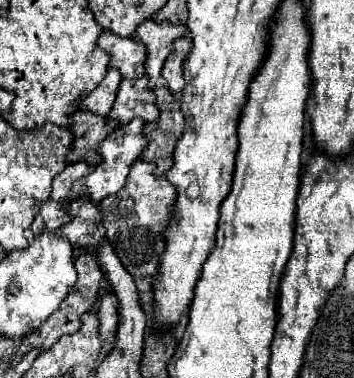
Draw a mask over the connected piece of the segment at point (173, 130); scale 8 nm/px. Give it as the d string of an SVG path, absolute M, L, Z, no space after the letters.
M165 86L155 88L155 94L161 116L157 120L157 126L145 126L145 136L149 138L149 146L143 150L141 158L155 162L157 164L155 176L163 176L173 166L173 150L183 134L185 118L181 112L179 98L175 98Z

